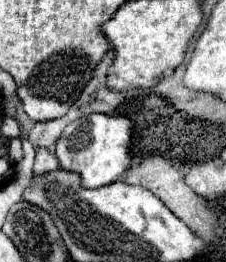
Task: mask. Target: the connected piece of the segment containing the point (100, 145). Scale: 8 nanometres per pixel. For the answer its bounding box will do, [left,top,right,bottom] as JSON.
[56,114,134,188]

